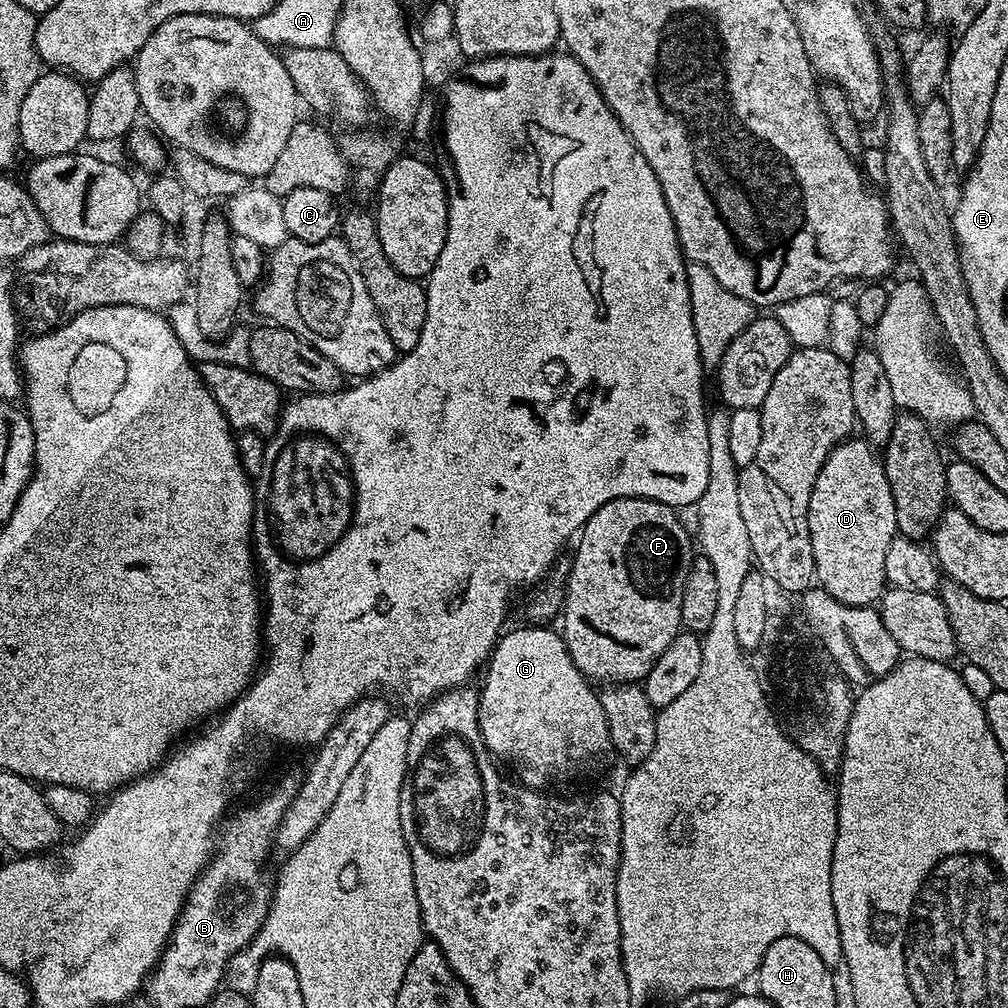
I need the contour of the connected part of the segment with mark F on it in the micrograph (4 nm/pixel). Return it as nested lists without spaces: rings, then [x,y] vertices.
[[[618,498],[617,500],[606,502],[606,506],[602,506],[596,511],[584,523],[583,528],[580,529],[578,539],[575,541],[575,544],[577,544],[576,553],[572,556],[572,569],[568,572],[568,580],[566,579],[566,587],[564,589],[564,603],[562,605],[564,628],[562,627],[562,635],[564,637],[564,645],[568,647],[568,653],[574,662],[574,666],[589,681],[608,680],[604,682],[611,682],[612,684],[644,681],[650,674],[654,662],[658,662],[658,658],[662,658],[662,650],[666,650],[666,646],[670,646],[670,642],[681,631],[682,586],[686,586],[686,574],[690,570],[694,559],[694,540],[693,537],[692,540],[688,537],[688,532],[684,529],[683,522],[676,516],[679,515],[673,509],[653,500]]]

